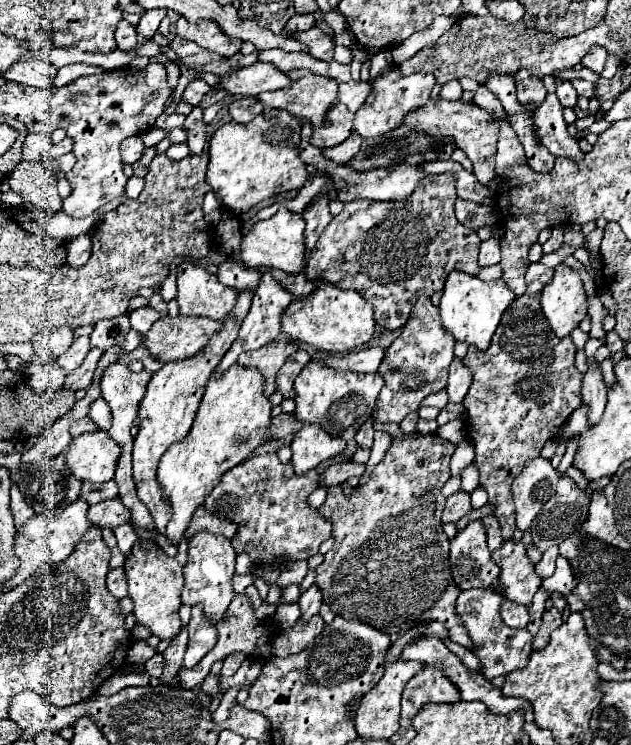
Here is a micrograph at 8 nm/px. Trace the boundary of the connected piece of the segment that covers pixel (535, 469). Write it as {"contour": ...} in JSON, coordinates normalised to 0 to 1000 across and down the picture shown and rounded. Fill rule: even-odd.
{"contour":[[[848,613],[832,621],[826,638],[810,651],[819,707],[826,713],[835,713],[842,707],[857,681],[880,662],[883,646],[886,646],[886,638],[875,627],[872,617]]]}

